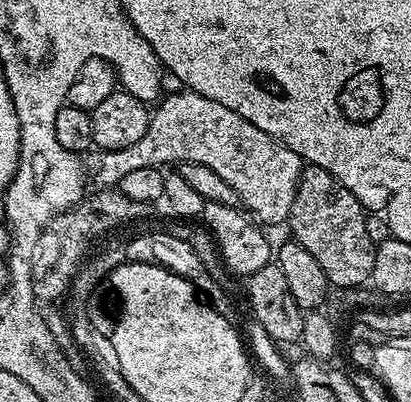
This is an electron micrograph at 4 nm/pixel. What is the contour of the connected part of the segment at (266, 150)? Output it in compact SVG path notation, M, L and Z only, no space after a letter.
M192 92L180 93L166 93L156 103L149 115L147 132L143 132L142 138L135 140L135 144L127 144L127 148L118 150L107 150L100 155L101 159L93 170L97 177L96 185L117 188L123 176L135 172L135 168L161 168L164 162L194 162L223 176L223 180L235 188L241 198L241 206L262 227L288 223L291 204L301 179L303 159L282 142L267 136L267 132L255 128L255 124L243 120L239 112L231 112L231 108L223 108L223 104L207 100L207 96Z

